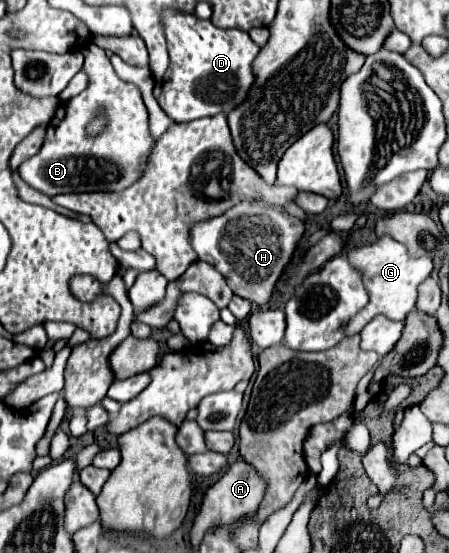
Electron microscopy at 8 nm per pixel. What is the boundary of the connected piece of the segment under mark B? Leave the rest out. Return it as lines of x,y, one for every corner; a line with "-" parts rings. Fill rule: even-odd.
94,42
82,46
80,52
84,54
84,70
90,78
88,88
58,106
54,120
48,124
42,150
18,168
20,178
28,186
48,196
64,192
122,192
144,176
156,146
156,138
150,134
148,108
140,90
116,76
106,52
-
100,106
110,108
108,128
101,135
88,137
86,127

